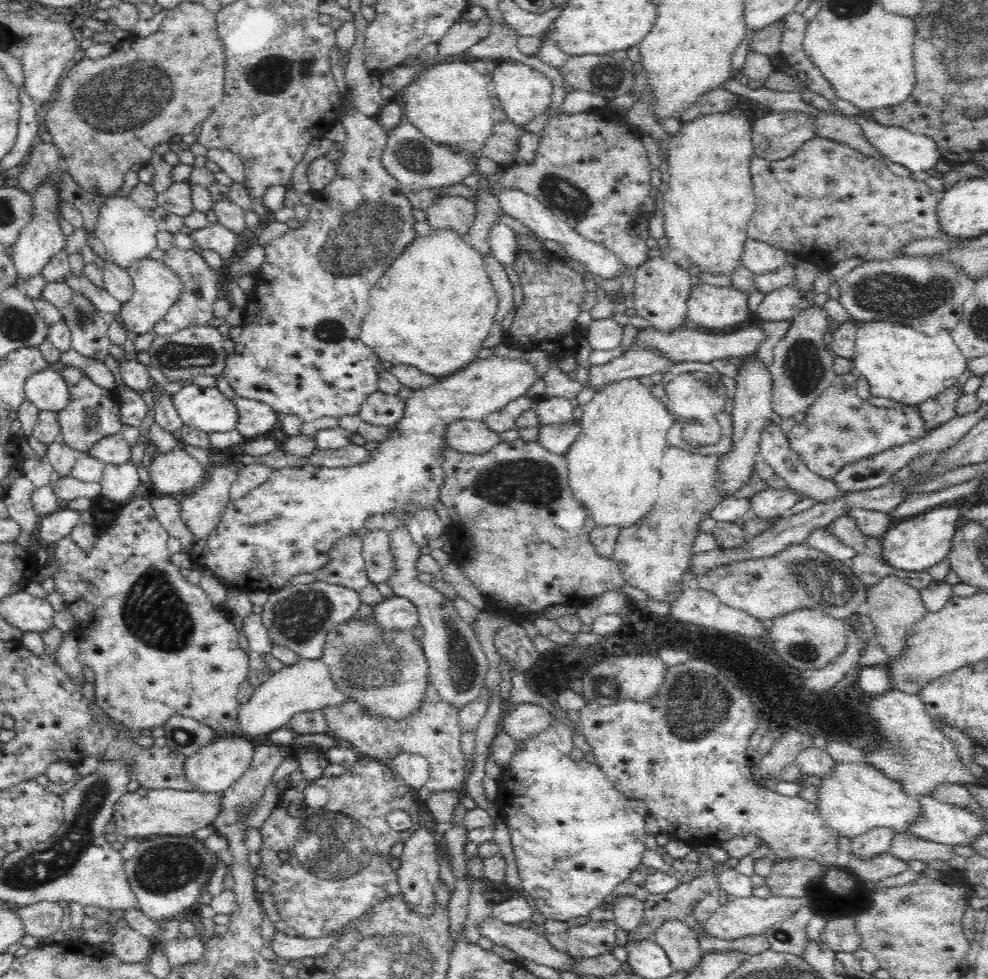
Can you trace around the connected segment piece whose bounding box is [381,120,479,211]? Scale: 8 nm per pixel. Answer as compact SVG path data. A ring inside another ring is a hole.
M404 120L390 131L381 163L392 178L400 182L411 205L418 210L426 211L440 196L458 195L473 200L479 197L475 189L462 184L466 176L475 172L477 164L474 157L470 153L462 153L452 145L432 141L411 122Z

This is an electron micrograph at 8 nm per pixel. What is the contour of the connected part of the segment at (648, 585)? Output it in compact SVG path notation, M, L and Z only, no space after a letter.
M668 446L661 466L661 479L658 485L658 496L652 510L640 519L638 524L624 526L620 530L620 536L616 540L614 554L611 559L618 563L626 582L634 588L644 591L648 597L657 601L672 602L678 600L686 586L680 585L684 572L689 568L690 548L698 534L701 522L710 514L712 510L725 494L719 492L717 488L717 466L722 460L722 455L703 456L695 453Z

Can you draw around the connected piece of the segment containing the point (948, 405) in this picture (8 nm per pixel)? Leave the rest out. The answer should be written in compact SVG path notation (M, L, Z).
M953 385L946 388L944 392L940 392L940 395L918 404L920 415L922 415L924 423L926 423L928 433L958 416L956 402L963 394L961 388Z

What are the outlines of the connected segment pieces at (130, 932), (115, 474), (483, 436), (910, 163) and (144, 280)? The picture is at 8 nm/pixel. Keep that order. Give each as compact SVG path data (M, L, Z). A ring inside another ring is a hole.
M129 927L120 928L110 937L113 954L125 963L146 961L154 948L152 940Z
M131 462L124 465L107 464L98 483L101 486L100 495L105 500L113 500L121 506L126 505L137 489L144 489L138 477L138 470Z
M456 420L444 432L444 439L453 450L462 453L480 455L490 451L501 440L498 433L480 420Z
M862 116L850 118L855 118L862 127L864 136L882 153L884 162L902 164L912 173L930 170L938 164L940 153L932 137L919 135L905 128L882 126Z
M151 258L135 260L126 269L133 280L134 292L132 298L122 304L120 315L127 330L132 335L139 336L153 330L154 326L160 320L163 320L164 316L168 315L172 304L176 304L176 300L184 292L184 283L171 268L168 268L168 265L163 260Z

